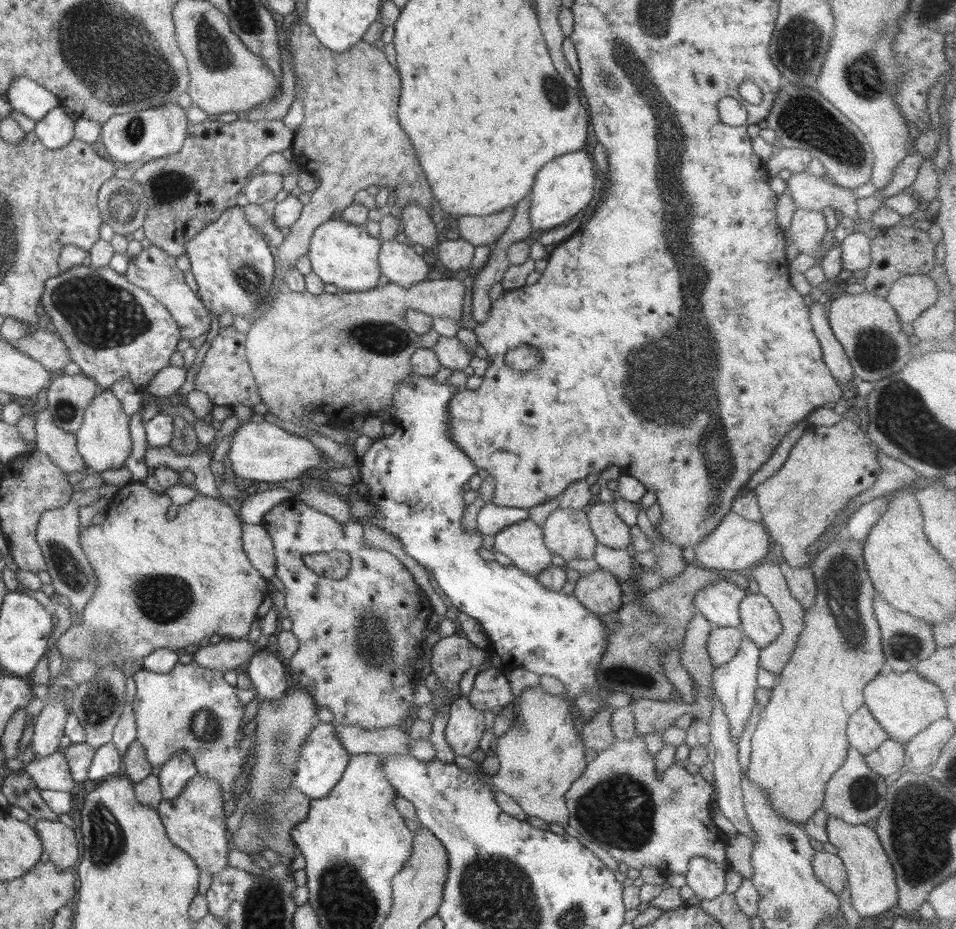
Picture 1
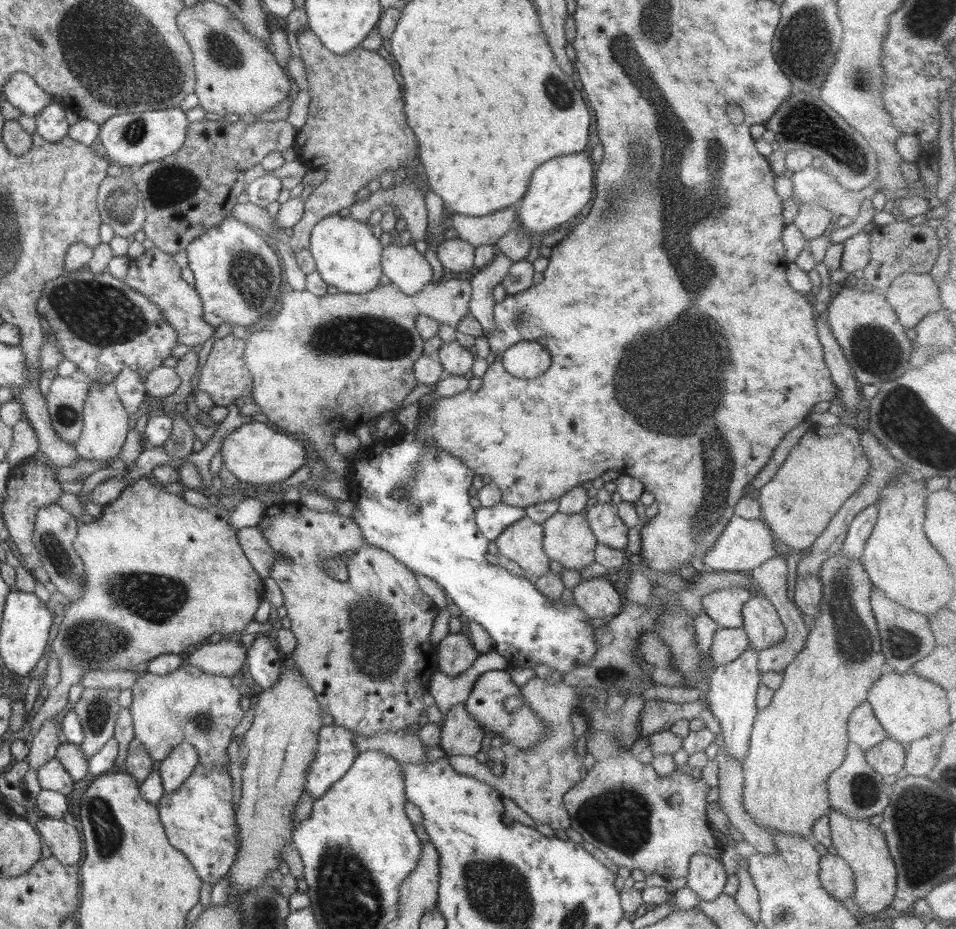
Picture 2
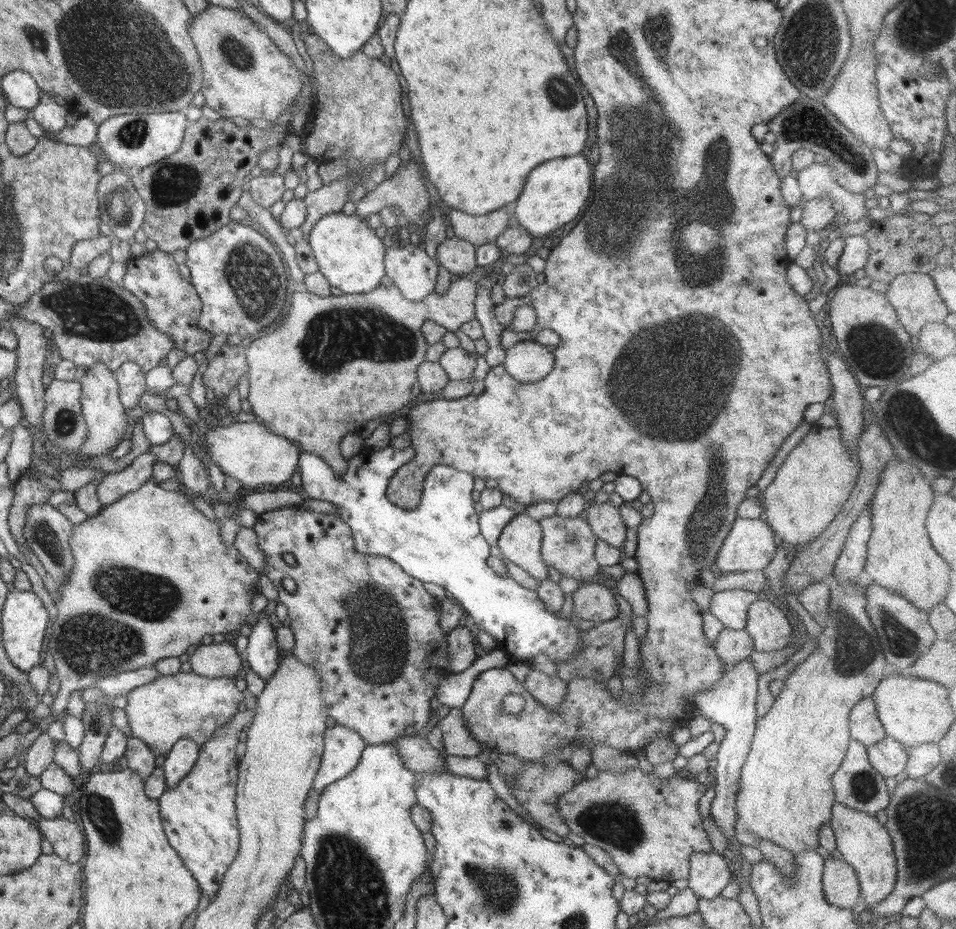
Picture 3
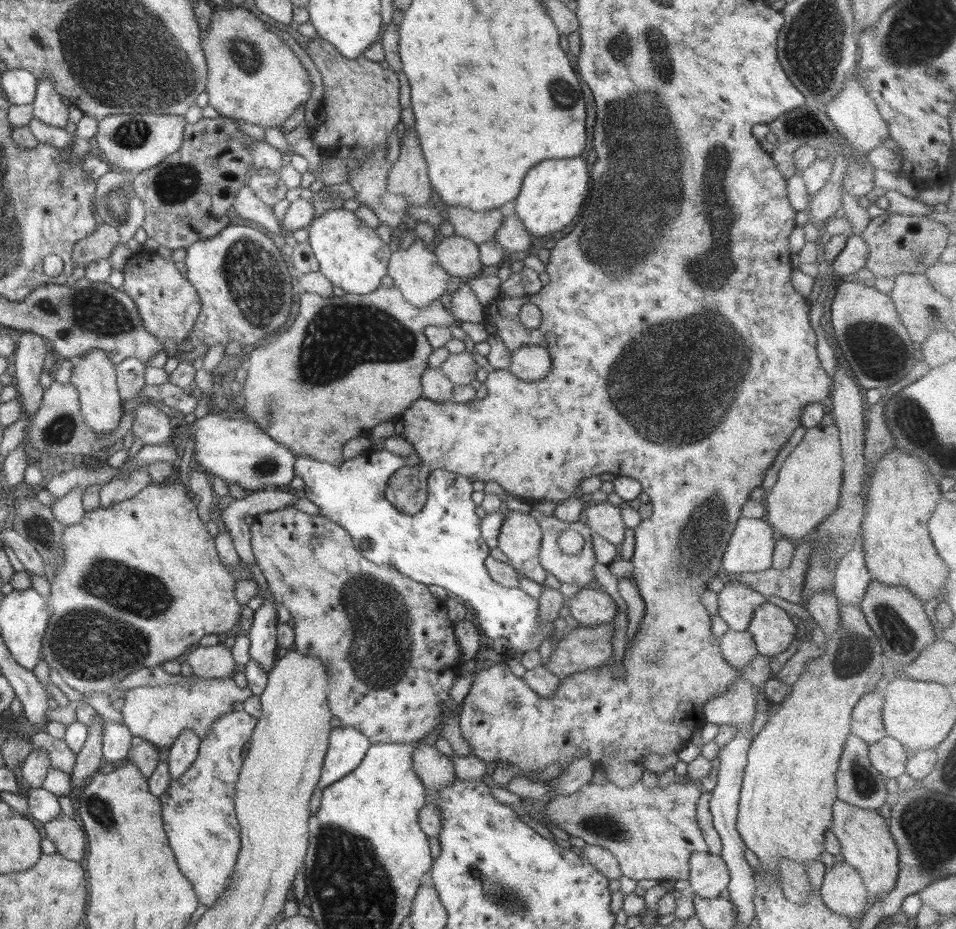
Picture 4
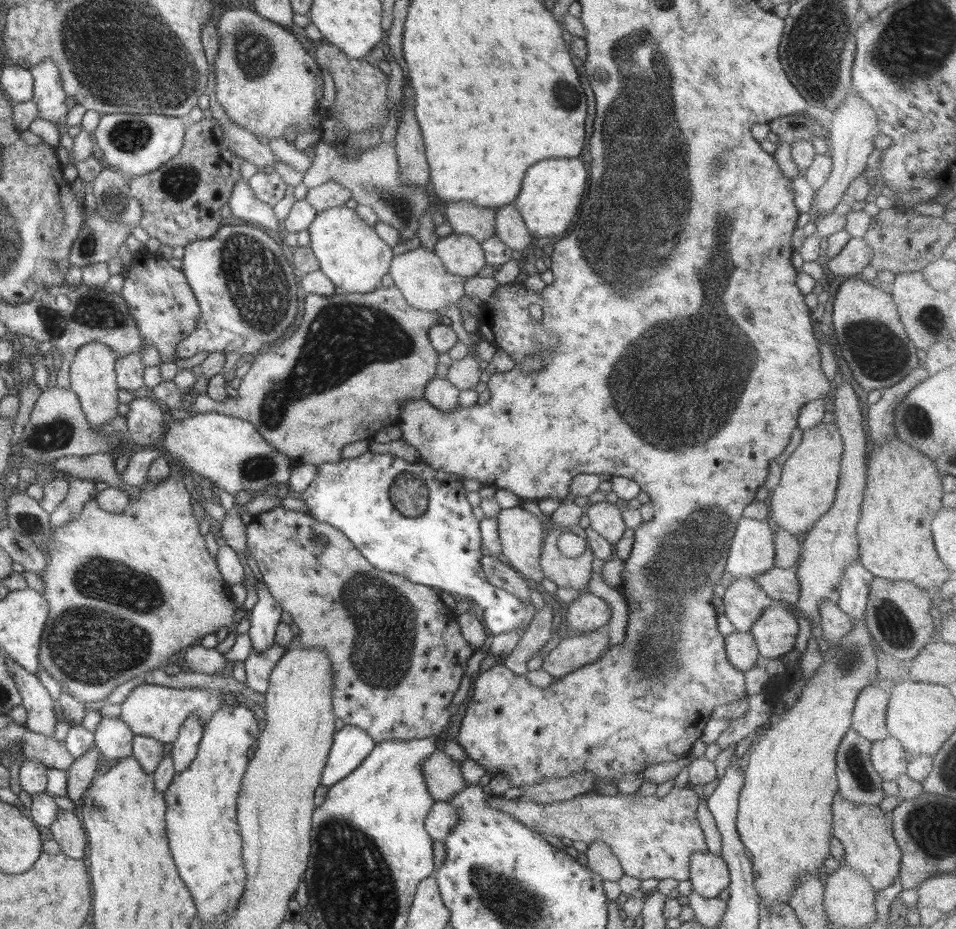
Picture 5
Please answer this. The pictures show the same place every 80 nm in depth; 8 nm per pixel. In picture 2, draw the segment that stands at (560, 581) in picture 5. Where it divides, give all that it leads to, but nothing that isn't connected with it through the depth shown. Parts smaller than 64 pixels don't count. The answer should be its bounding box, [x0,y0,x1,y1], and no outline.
[543,512,598,570]

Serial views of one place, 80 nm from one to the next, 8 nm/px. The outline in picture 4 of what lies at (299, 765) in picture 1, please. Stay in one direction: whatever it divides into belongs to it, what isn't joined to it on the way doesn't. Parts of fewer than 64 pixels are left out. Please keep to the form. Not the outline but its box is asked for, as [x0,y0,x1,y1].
[317,725,371,789]

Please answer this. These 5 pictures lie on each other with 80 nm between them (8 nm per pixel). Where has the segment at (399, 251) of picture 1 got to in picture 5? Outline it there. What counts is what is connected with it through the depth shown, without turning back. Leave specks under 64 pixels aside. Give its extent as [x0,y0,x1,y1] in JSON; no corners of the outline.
[389,247,465,312]

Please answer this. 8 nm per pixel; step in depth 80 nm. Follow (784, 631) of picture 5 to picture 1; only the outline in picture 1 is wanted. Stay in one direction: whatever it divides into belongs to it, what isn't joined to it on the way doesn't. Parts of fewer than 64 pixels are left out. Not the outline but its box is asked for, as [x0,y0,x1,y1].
[739,594,782,648]

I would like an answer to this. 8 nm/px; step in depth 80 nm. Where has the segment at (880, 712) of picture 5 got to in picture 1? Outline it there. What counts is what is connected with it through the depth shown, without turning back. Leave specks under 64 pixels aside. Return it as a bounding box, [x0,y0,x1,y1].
[846,704,889,756]

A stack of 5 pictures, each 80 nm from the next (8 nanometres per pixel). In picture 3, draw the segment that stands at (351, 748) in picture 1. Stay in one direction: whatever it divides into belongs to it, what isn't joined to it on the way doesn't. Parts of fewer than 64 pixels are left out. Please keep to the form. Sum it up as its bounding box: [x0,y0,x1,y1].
[388,736,445,772]

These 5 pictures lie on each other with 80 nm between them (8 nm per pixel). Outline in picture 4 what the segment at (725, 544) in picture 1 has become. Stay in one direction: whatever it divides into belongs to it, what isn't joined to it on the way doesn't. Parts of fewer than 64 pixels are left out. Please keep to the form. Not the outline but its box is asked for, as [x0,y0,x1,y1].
[721,517,777,575]

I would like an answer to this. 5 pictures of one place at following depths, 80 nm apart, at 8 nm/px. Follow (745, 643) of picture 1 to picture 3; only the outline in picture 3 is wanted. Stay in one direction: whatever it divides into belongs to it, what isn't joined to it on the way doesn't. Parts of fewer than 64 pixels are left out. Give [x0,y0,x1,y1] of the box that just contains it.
[693,658,759,891]

